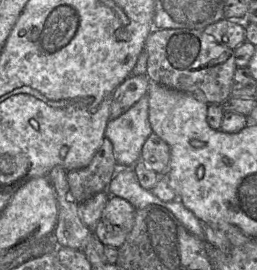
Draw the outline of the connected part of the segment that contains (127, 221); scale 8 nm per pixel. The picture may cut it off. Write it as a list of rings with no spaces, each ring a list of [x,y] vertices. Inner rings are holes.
[[[110,196],[95,226],[95,235],[102,244],[119,248],[133,227],[135,211],[127,200]]]

